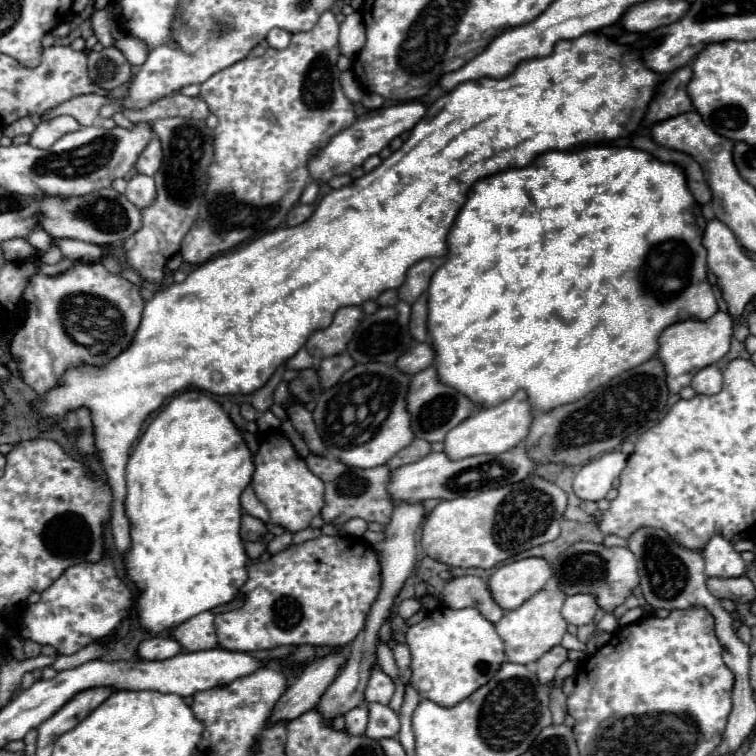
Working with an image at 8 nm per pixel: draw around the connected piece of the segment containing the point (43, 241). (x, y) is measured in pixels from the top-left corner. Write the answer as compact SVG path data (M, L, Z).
M35 229L35 231L27 237L27 241L29 241L37 251L45 251L45 249L49 249L49 245L53 243L51 235L47 235L43 229Z

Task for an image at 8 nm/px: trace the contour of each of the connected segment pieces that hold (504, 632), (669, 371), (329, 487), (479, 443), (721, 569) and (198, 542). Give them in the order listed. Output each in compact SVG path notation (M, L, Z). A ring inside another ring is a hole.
M543 589L535 593L529 601L525 601L519 609L507 611L505 617L499 623L495 623L495 629L505 643L505 655L509 661L521 665L533 663L551 647L561 643L563 635L567 633L567 621L561 617L563 601L565 601L565 593Z
M717 311L707 321L687 319L687 321L679 321L675 325L667 327L659 337L657 359L665 365L665 381L669 385L669 391L679 393L683 387L689 385L689 379L699 369L717 363L729 351L731 337L733 337L733 321L723 311Z
M309 455L305 459L305 463L307 463L309 471L325 483L325 507L321 511L321 517L325 523L341 527L353 517L361 517L365 521L377 521L381 525L389 523L395 505L393 505L389 493L385 491L389 473L391 473L391 469L387 465L373 467L373 469L349 469L341 463L331 463L319 455Z
M515 393L509 401L503 401L501 405L495 405L489 409L479 409L479 411L471 413L461 425L457 425L457 429L451 429L445 435L443 453L451 461L459 461L459 459L465 459L471 455L505 453L527 437L529 425L531 425L531 407L527 403L527 397L525 397L525 393Z
M715 535L707 543L707 547L703 549L703 559L707 577L729 579L729 577L741 577L745 573L745 561L733 549L733 545L721 535Z
M193 389L193 391L183 391L179 395L175 395L165 407L163 411L157 413L157 417L149 423L147 431L141 435L135 451L129 457L127 463L127 497L125 497L125 515L131 523L131 547L127 549L125 557L123 557L123 565L125 565L125 573L127 577L137 585L137 589L141 591L137 595L137 617L139 617L139 625L149 631L149 633L161 633L167 629L173 629L177 625L181 625L183 621L187 621L189 617L195 617L197 613L209 611L217 605L225 605L229 601L235 599L235 593L239 591L239 587L247 581L247 555L239 537L239 521L241 521L241 505L239 505L239 495L241 491L249 485L251 475L253 475L253 459L251 453L241 437L241 431L233 425L233 421L229 419L229 415L221 409L221 405L217 401L213 401L211 397L207 397L205 393Z

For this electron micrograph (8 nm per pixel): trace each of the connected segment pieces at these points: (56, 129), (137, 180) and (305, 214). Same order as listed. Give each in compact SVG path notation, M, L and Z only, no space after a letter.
M55 117L35 127L35 131L29 135L29 145L37 149L49 149L65 133L73 133L77 129L79 129L79 123L73 117Z
M135 175L133 179L129 179L127 189L125 189L125 197L137 207L151 205L153 199L155 199L155 181L153 181L153 177Z
M295 205L289 213L287 213L287 219L285 223L287 225L301 225L303 221L307 221L313 213L313 207L311 205Z

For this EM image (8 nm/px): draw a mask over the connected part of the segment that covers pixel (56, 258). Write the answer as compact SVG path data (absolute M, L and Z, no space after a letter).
M52 245L51 248L43 253L39 253L38 258L42 263L53 265L58 263L62 257L62 253L57 245Z

